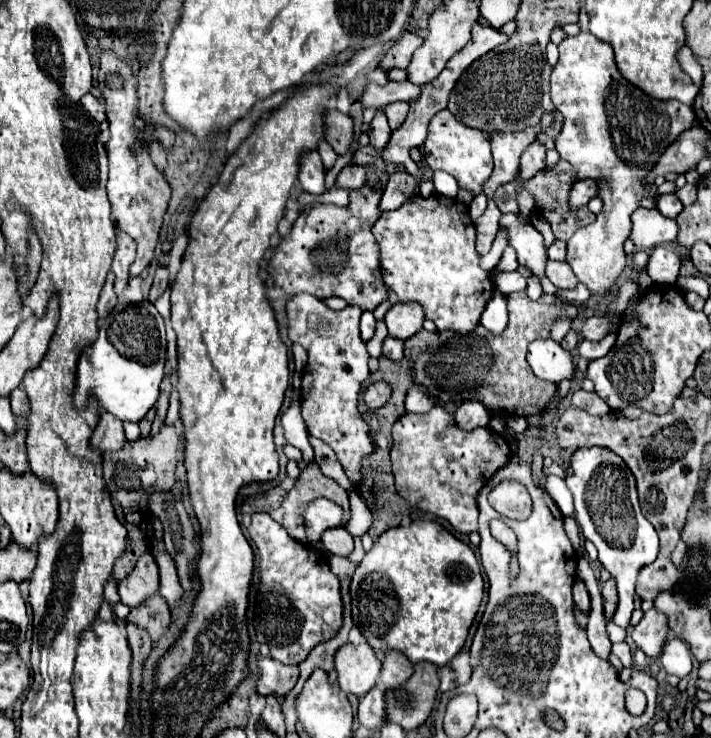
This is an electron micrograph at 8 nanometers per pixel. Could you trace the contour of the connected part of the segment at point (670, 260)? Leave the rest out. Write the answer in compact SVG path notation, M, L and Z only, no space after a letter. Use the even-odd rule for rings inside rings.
M661 245L655 247L651 253L647 263L647 273L657 285L673 285L679 277L679 267L681 267L681 259L673 253L673 249Z

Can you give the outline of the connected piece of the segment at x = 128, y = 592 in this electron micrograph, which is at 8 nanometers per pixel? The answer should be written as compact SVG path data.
M151 553L139 557L133 571L117 585L121 603L135 607L149 597L149 593L159 589L159 567Z

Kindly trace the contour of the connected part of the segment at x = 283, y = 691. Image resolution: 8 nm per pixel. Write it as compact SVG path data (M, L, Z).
M257 657L257 665L261 669L261 677L257 683L257 691L263 697L275 695L279 703L285 701L287 693L295 687L299 679L299 667L297 665L285 665L271 657Z

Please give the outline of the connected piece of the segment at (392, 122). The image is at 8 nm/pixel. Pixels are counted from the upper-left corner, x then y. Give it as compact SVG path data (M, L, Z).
M397 101L397 103L387 105L383 111L385 111L387 119L389 119L389 127L396 130L401 127L407 117L407 103Z

